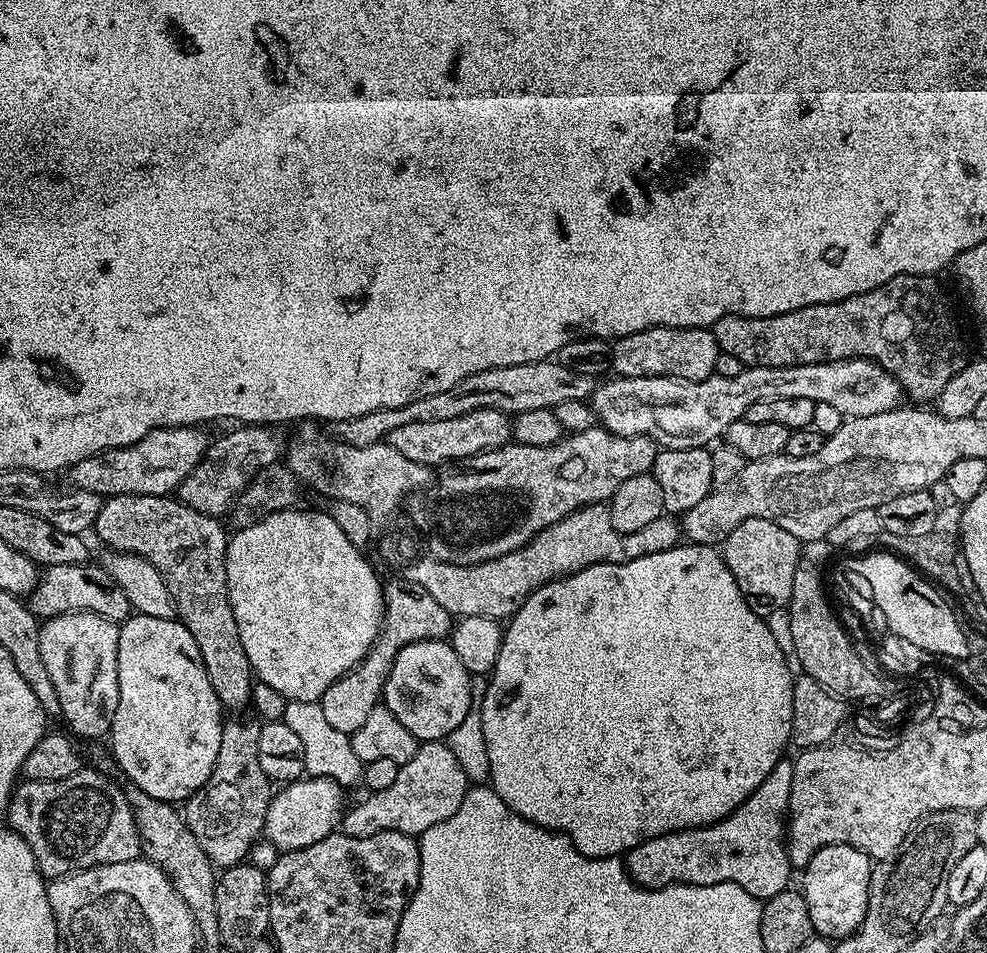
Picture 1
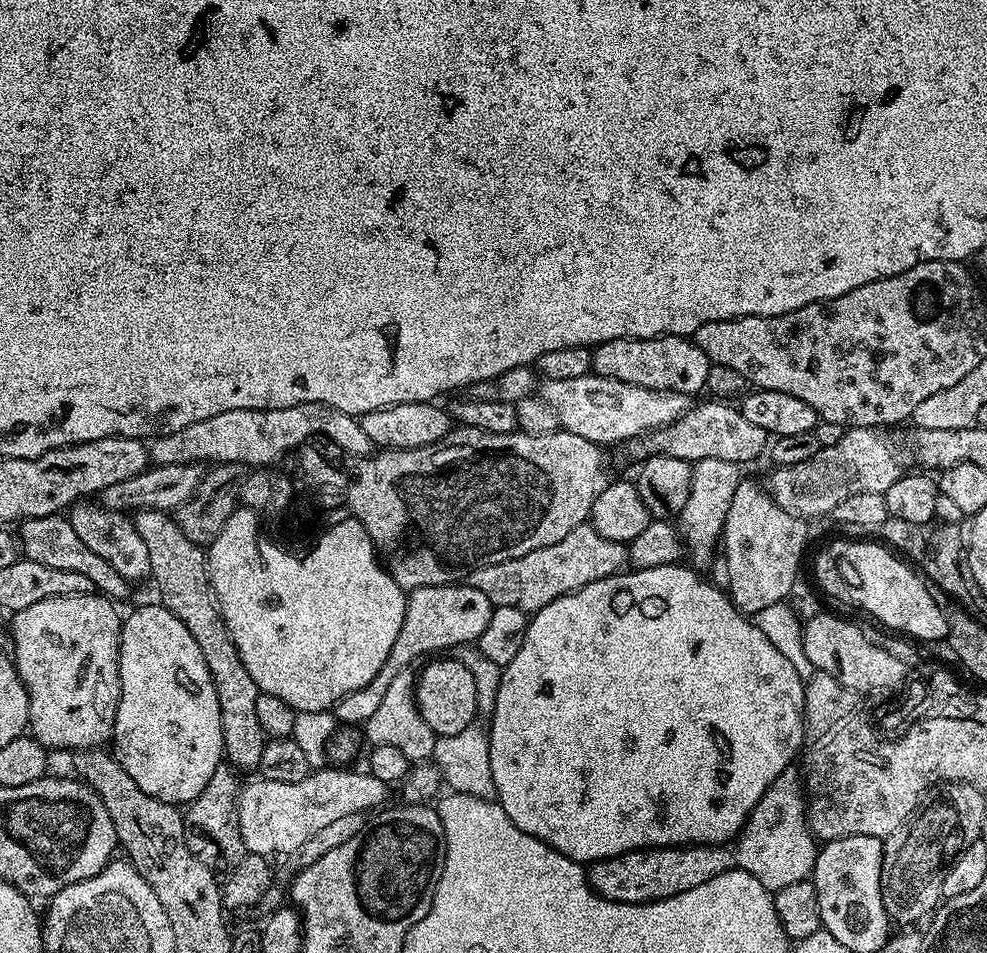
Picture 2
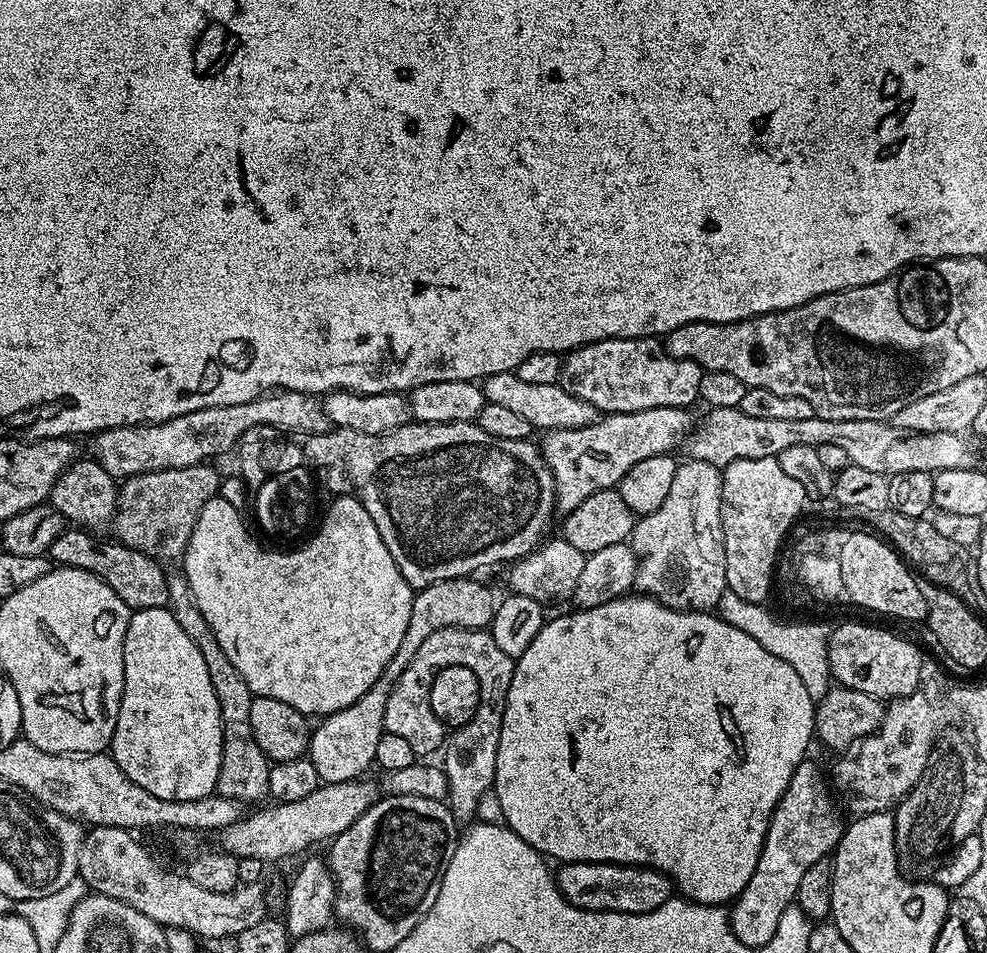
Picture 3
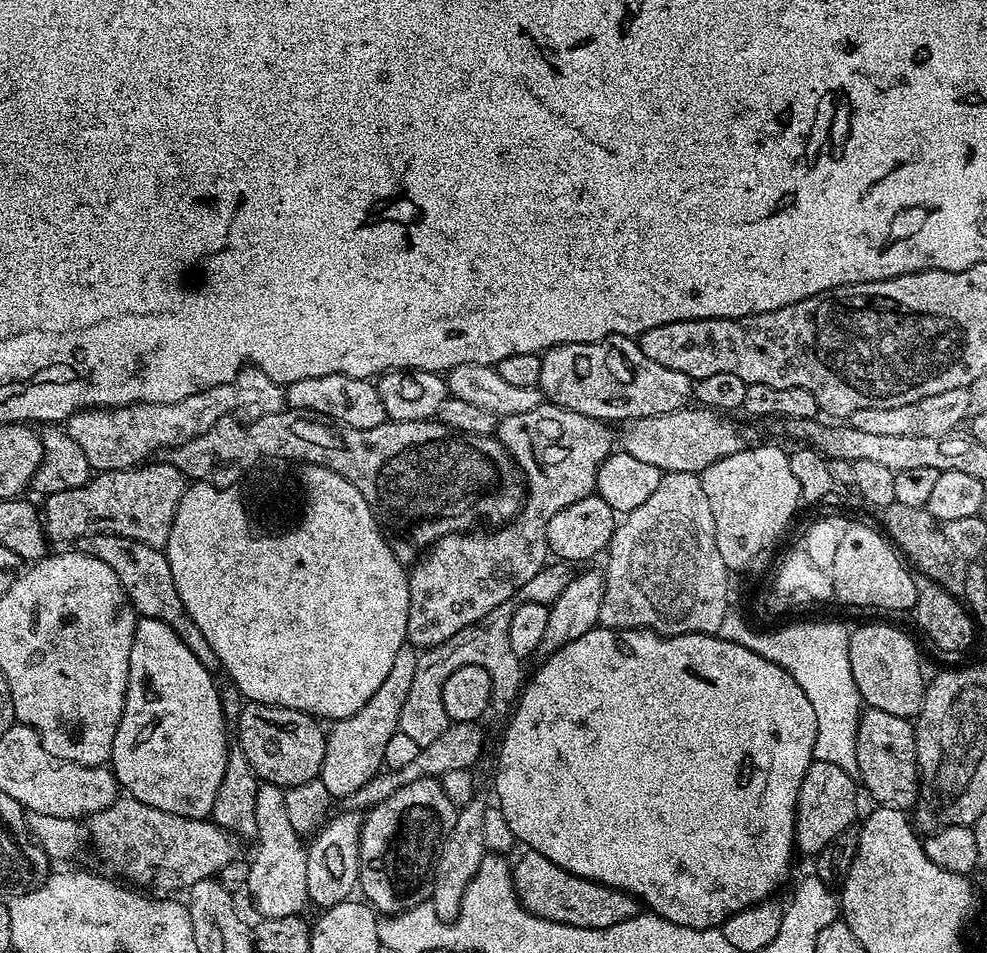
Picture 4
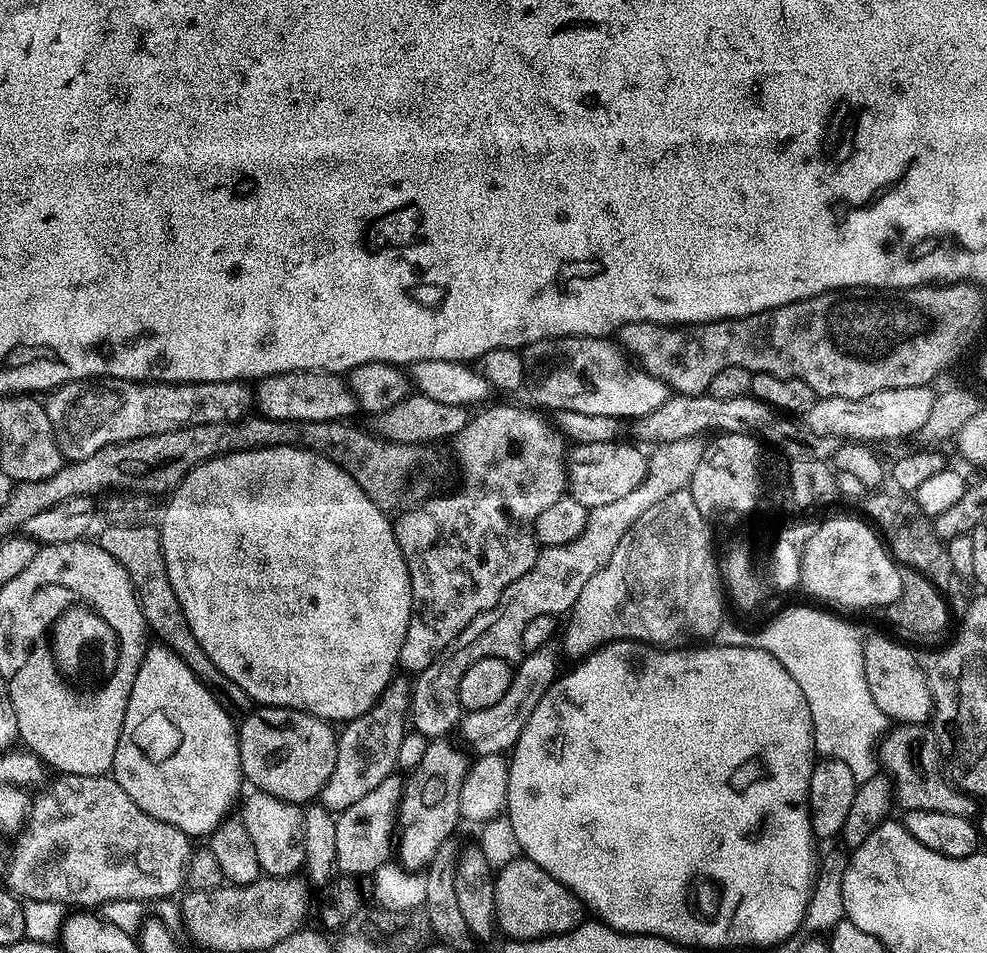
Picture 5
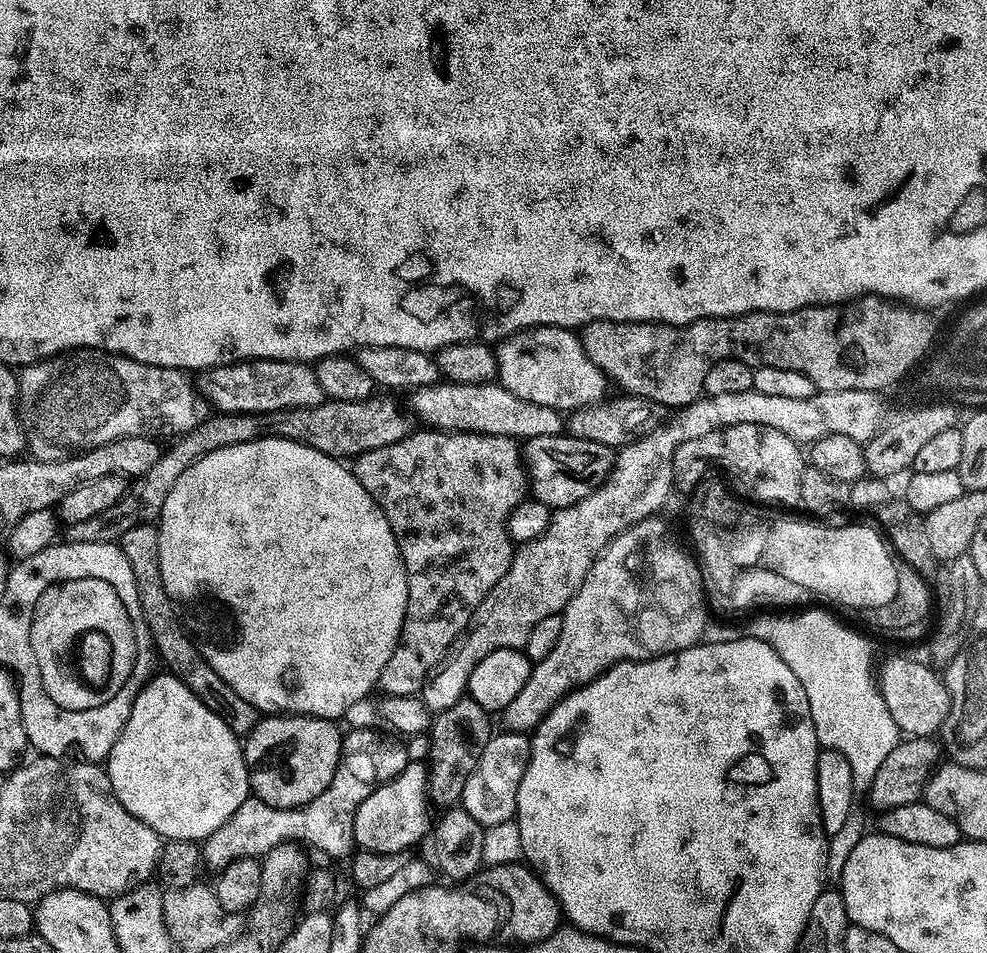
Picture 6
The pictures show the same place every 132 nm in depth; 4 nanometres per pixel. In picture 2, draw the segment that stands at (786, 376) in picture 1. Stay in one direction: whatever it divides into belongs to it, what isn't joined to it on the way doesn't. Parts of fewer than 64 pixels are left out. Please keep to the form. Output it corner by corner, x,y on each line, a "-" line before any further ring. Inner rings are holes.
595,374
562,381
545,379
539,385
538,395
558,416
563,431
578,434
578,438
586,438
601,446
618,444
622,440
630,442
643,436
645,432
670,426
678,418
682,418
682,414
686,414
690,407
689,397
680,392
639,388
630,382
611,380

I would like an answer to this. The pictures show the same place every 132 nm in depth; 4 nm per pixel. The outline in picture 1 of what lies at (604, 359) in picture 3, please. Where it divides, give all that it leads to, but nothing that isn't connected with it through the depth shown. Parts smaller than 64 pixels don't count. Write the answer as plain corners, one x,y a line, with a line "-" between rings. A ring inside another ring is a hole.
651,328
615,341
611,345
610,368
617,377
673,376
679,380
704,380
713,375
720,352
708,328

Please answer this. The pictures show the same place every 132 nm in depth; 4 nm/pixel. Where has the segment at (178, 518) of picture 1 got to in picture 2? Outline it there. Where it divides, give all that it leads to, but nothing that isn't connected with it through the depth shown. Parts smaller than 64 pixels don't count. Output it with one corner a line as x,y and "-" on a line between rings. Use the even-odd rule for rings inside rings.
137,511
134,519
138,534
142,534
142,542
146,542
146,550
150,550
151,579
156,580
156,588
160,591
159,603
169,608
174,618
178,618
182,626
190,630
210,670
222,718
224,760
237,770
259,769
266,737
262,722
258,722
258,713
254,711
254,702
258,702
261,691
254,678
250,678
250,670
246,670
230,638
220,607
216,605
216,595
213,594
212,583
208,580
208,557
205,549
190,542
190,538
186,538
186,534
167,511

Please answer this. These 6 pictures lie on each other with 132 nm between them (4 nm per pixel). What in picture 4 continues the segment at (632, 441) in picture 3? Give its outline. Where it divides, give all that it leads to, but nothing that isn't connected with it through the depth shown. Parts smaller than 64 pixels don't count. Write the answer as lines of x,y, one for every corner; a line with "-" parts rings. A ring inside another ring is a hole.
542,402
537,408
526,410
524,414
510,414
497,423
495,435
516,461
516,466
526,481
526,499
515,517
501,527
504,528
501,532
496,532
493,536
468,536
472,534
451,532
449,536
431,545
419,557
421,560
410,568
408,640
417,649
437,648
442,642
454,638
454,634
486,618
486,614
490,614
498,606
509,603
513,599
511,596
515,597
520,588
526,586
526,582
530,582
530,578
534,578
534,574
545,567
550,556
546,526
550,518
558,514
558,510
593,495
598,470
604,459
614,451
614,432
608,428
611,427
605,421
583,416
551,402

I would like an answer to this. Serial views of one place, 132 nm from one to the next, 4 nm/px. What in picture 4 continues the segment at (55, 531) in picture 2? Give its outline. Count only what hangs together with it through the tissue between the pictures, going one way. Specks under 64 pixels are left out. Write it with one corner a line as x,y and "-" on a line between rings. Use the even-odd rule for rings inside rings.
98,534
97,536
84,536
78,541
79,551
106,562
114,570
128,595
128,603
141,617
150,620
166,622
186,642
186,646
206,666
206,670
216,674
221,671
220,659
210,650
210,642
202,638
202,630
194,626
190,614
186,614
186,606
182,606
182,598
178,598
178,586
174,586
174,574
170,574
170,562
167,555
159,548
151,548
142,542
134,542
130,538
122,538
114,534

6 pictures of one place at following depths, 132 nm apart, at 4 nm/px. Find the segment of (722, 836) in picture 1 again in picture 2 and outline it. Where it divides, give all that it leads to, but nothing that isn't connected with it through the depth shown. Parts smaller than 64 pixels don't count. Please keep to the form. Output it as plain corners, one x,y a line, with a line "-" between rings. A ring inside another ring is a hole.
791,767
770,782
731,847
689,844
678,848
637,848
609,860
595,861
587,865
586,871
588,885
597,896
619,904
649,904
694,890
694,886
702,886
702,882
710,882
710,878
728,871
731,864
754,874
770,890
785,888
811,877
817,851
818,841
808,829
802,776

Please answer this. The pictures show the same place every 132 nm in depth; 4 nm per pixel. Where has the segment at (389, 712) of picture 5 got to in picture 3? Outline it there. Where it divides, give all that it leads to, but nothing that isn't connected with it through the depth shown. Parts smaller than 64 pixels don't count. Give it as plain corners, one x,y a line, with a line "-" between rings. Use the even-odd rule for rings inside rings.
461,578
458,580
440,580
436,584
431,584
429,588
421,588
412,597
412,609
410,610
410,626
406,626
406,634
402,638
402,646
398,646
398,651
387,663
386,670
380,675
378,682
366,692
356,703
352,703
344,710
336,711
332,715
323,717
319,724
309,735
308,759
314,764
321,783
333,784
334,782
344,782
359,779
365,775
366,769
372,768
375,763
378,741
384,730
385,706
389,698
393,682
401,677
403,670
410,664
411,658
418,651
418,646
434,634
434,630
439,628
482,628
487,629
491,625
496,613
497,597
492,597
492,592
484,584
479,584
476,578

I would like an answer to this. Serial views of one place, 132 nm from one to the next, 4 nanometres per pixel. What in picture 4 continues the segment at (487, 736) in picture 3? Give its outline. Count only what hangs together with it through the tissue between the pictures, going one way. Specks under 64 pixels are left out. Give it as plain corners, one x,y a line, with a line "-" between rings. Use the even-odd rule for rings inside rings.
511,603
498,606
490,614
486,614
486,618
454,634
454,638
442,642
437,648
430,648
419,653
417,670
414,671
414,682
411,683
410,694
406,695
405,705
402,706
399,731
406,733
414,742
418,742
420,749
430,746
430,742
434,742
438,734
448,729
450,721
446,714
442,692
446,686
446,678
450,678
454,670
462,670
462,666
480,665
490,674
492,704
495,707
506,705
509,707
516,702
522,690
522,683
520,684
522,657
514,654
508,637
512,610
-
474,798
457,811
454,826
443,840
436,866
433,868
430,901
437,918
444,923
452,923
459,916
465,888
472,881
488,852
484,840
484,814
488,804
486,800
480,799

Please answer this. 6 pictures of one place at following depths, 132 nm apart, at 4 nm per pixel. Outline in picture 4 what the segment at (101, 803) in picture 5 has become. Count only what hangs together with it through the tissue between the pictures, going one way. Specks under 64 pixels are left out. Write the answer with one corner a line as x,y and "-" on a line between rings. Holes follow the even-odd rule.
117,798
113,804
106,806
106,810
91,817
90,824
90,840
96,843
101,858
126,879
136,884
145,884
148,888
190,889
194,882
213,879
222,870
222,866
238,856
232,845
233,837
212,823
211,819
191,820
178,814
166,814
162,810
154,810
154,806
146,806
131,798

